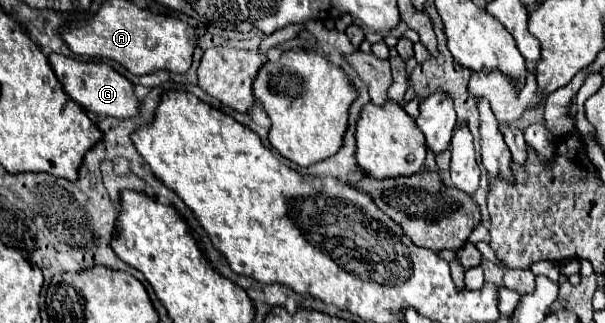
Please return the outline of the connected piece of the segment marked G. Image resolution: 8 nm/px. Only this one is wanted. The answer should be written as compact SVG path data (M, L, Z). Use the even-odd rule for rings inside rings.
M50 54L48 56L50 66L58 78L58 82L64 86L64 92L84 110L92 112L94 118L114 116L114 118L130 118L136 116L140 102L136 100L132 92L132 82L126 80L122 74L118 74L114 68L110 68L104 62L82 62L74 60L62 54Z

